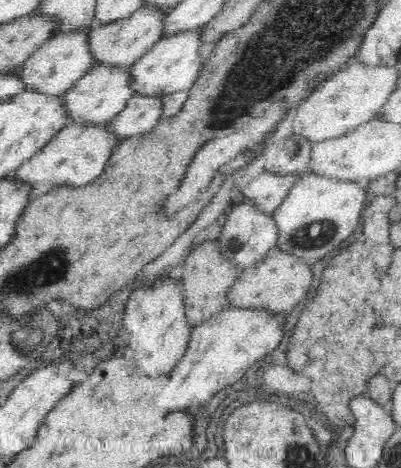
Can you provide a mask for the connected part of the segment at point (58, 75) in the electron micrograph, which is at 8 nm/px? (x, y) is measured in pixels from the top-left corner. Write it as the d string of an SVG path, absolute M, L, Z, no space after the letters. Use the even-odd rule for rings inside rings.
M88 31L68 35L54 34L40 45L16 70L17 80L23 84L23 90L33 94L61 97L66 90L72 88L72 85L94 66L87 51Z

